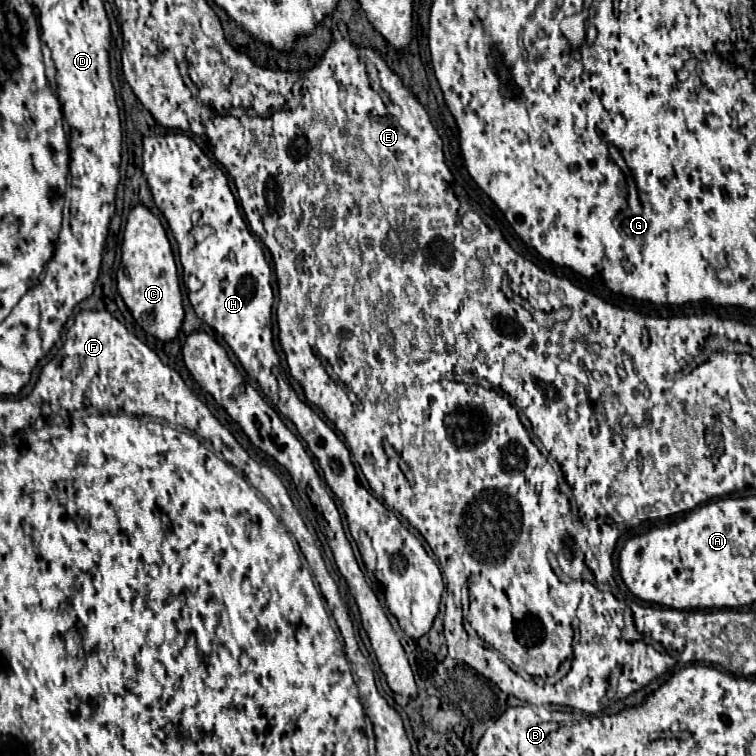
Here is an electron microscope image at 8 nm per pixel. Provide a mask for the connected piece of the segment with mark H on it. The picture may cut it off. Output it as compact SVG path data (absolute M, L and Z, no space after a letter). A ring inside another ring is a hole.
M173 133L173 135L159 135L159 137L145 137L143 139L143 173L147 175L155 205L165 215L177 245L179 245L179 259L183 265L183 281L189 291L189 301L195 313L215 331L219 333L225 343L233 349L237 359L241 361L243 369L251 379L259 383L263 393L273 401L279 403L277 395L277 379L273 375L273 367L279 365L279 353L273 343L273 289L271 289L271 269L261 249L257 237L249 231L239 205L227 185L227 177L219 167L215 167L209 157L199 149L199 145L189 139L187 135ZM213 169L213 177L203 179L203 171ZM229 253L235 253L235 261L229 261Z

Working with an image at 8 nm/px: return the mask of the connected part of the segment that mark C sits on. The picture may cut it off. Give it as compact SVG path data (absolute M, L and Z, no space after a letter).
M137 205L127 217L121 259L129 276L121 266L116 277L117 289L133 319L145 333L153 335L155 339L165 343L173 341L179 335L185 319L177 267L161 221L143 205Z

